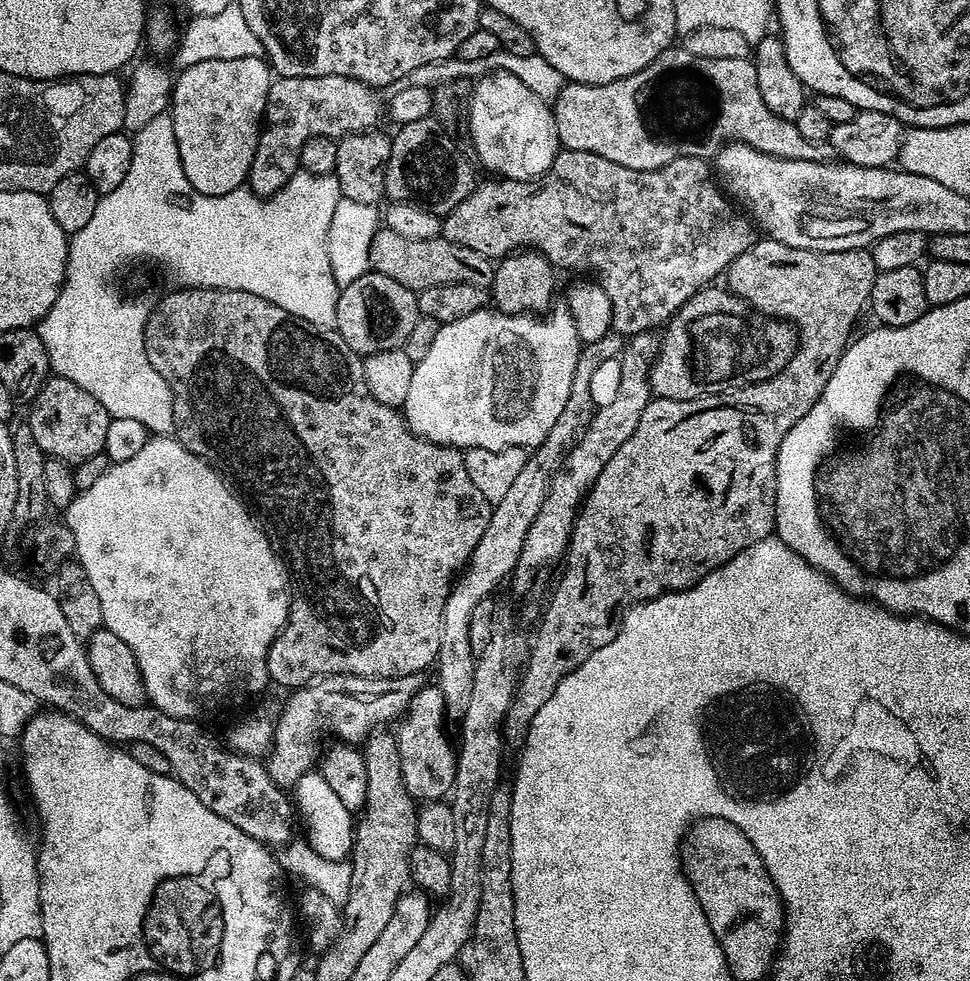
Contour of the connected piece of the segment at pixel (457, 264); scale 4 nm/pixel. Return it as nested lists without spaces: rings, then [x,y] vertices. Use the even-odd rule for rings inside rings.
[[[386,227],[379,229],[372,243],[371,267],[386,274],[386,278],[394,278],[394,282],[402,282],[402,286],[411,288],[417,294],[430,286],[443,284],[488,288],[494,271],[493,261],[478,254],[478,250],[470,250],[470,246],[458,246],[458,242],[450,242],[441,235],[417,240],[402,238],[402,234],[394,234],[394,230]]]

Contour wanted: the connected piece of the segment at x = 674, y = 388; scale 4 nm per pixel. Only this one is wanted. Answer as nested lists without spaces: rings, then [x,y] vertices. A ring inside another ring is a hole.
[[[716,287],[695,292],[663,329],[659,353],[648,371],[653,397],[693,400],[717,396],[733,383],[739,368],[748,372],[747,383],[756,384],[777,376],[788,364],[794,351],[793,329],[775,316],[755,311],[727,287]]]

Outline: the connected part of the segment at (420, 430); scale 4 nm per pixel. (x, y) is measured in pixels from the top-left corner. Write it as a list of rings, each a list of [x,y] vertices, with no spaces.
[[[567,307],[555,308],[543,318],[536,314],[508,316],[485,310],[458,318],[458,322],[441,324],[426,358],[415,361],[412,369],[410,391],[402,406],[410,431],[435,444],[450,444],[461,450],[502,450],[510,446],[531,450],[541,444],[550,434],[550,426],[558,422],[566,398],[570,398],[570,382],[574,382],[574,370],[582,351],[576,320]]]

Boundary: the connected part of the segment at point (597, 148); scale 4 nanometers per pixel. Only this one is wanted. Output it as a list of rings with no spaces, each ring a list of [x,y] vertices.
[[[683,46],[667,48],[658,58],[654,58],[654,62],[650,62],[650,66],[638,70],[638,74],[630,74],[626,78],[615,80],[609,84],[565,83],[564,89],[560,91],[558,98],[551,105],[551,110],[557,126],[557,136],[564,148],[569,148],[570,150],[586,150],[590,154],[602,154],[602,158],[610,158],[610,162],[618,162],[618,166],[630,166],[630,170],[654,170],[655,168],[661,168],[662,166],[666,166],[669,160],[678,158],[679,156],[703,157],[705,154],[708,154],[704,152],[716,154],[723,146],[733,142],[748,144],[750,147],[765,152],[767,155],[774,155],[780,159],[806,159],[828,162],[834,156],[832,147],[828,142],[815,144],[806,138],[802,138],[802,134],[798,134],[798,126],[795,122],[784,120],[767,108],[766,102],[762,100],[761,91],[758,88],[755,66],[751,59],[694,58],[694,54],[690,54]]]

